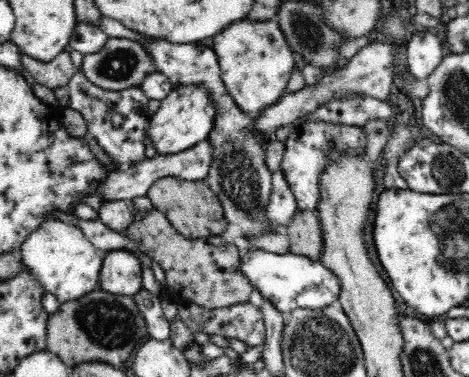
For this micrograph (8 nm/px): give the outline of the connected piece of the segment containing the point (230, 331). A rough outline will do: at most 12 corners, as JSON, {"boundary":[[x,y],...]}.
{"boundary":[[248,302],[215,310],[189,304],[178,316],[193,333],[261,346],[266,326]]}

